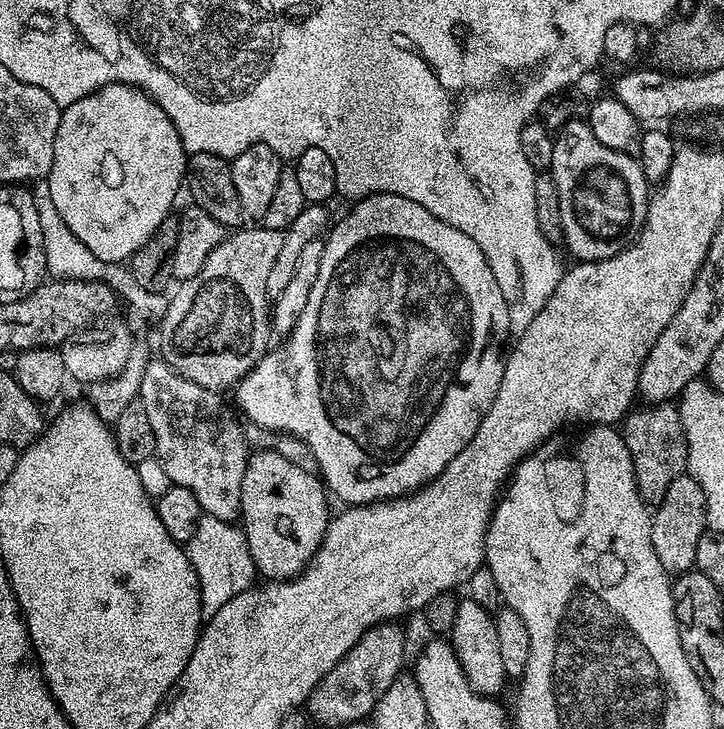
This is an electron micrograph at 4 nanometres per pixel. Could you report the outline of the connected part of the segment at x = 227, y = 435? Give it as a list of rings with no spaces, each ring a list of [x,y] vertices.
[[[152,358],[146,366],[138,399],[146,406],[154,430],[155,459],[160,459],[169,481],[192,490],[204,514],[236,522],[240,516],[240,499],[246,491],[244,432],[220,395],[219,391],[182,378],[163,359]]]

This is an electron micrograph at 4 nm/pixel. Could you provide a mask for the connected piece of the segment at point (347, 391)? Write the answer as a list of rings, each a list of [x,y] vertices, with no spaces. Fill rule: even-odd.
[[[389,192],[365,196],[353,204],[356,205],[336,225],[331,225],[324,240],[321,265],[310,290],[310,302],[305,306],[312,316],[301,316],[302,322],[297,322],[287,339],[288,349],[284,356],[269,354],[259,357],[256,384],[264,384],[264,392],[272,392],[272,408],[258,408],[258,416],[251,423],[256,428],[273,428],[276,432],[293,432],[301,436],[316,459],[315,467],[327,491],[333,497],[336,495],[338,499],[345,500],[345,505],[363,506],[395,500],[423,488],[429,480],[440,475],[440,471],[467,446],[470,438],[474,438],[482,418],[498,394],[504,373],[500,347],[504,339],[509,339],[510,333],[506,298],[502,298],[502,290],[498,290],[498,282],[474,238],[442,222],[442,218],[434,218],[426,206],[418,206],[418,202],[410,202],[408,198]]]

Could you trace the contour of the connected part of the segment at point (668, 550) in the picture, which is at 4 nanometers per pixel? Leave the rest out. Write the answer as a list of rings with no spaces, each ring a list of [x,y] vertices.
[[[682,475],[670,482],[670,490],[666,490],[666,498],[655,505],[652,517],[652,545],[654,554],[658,554],[658,562],[673,577],[691,572],[696,567],[698,554],[698,538],[708,528],[708,507],[702,486],[690,475]]]

